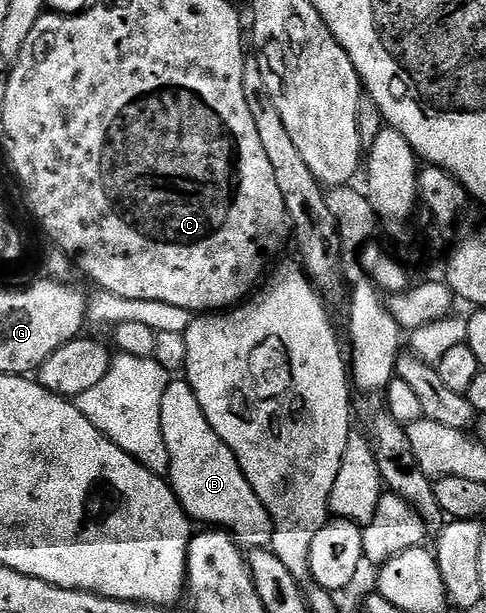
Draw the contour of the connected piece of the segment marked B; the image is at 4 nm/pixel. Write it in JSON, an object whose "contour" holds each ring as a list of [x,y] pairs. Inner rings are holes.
{"contour":[[[171,379],[168,390],[164,390],[160,426],[168,446],[170,486],[191,521],[199,520],[202,526],[225,530],[251,549],[269,545],[274,538],[274,527],[268,510],[256,498],[256,490],[252,490],[232,450],[212,430],[208,418],[204,418],[204,410],[200,410],[200,402],[186,379]]]}

